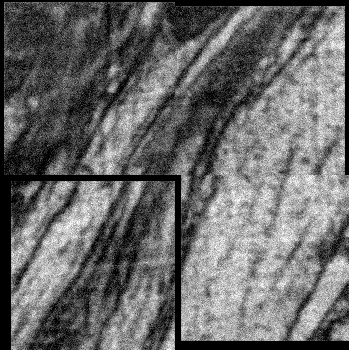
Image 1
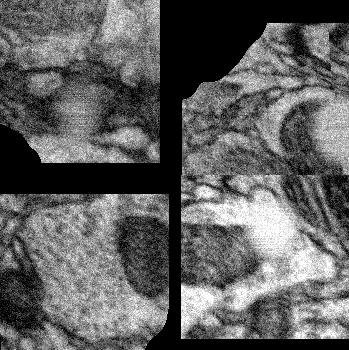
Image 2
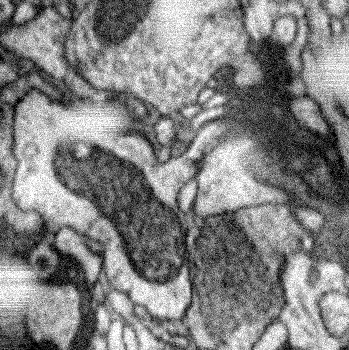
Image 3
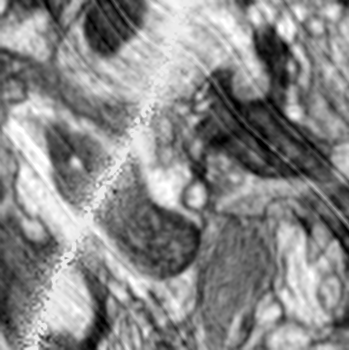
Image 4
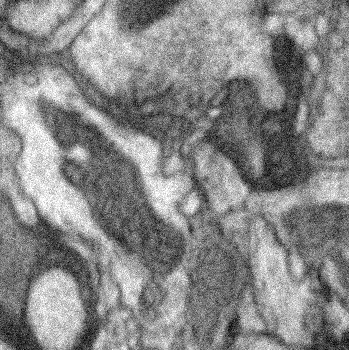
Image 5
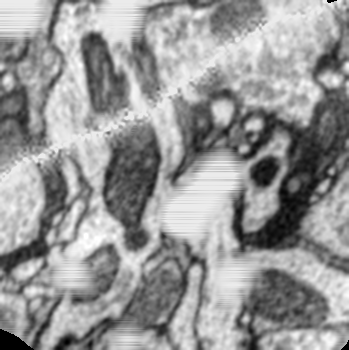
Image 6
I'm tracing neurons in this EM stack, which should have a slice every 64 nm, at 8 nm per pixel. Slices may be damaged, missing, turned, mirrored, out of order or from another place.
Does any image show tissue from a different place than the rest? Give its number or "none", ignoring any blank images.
1

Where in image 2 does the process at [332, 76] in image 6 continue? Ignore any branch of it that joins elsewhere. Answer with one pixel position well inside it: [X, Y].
[61, 347]

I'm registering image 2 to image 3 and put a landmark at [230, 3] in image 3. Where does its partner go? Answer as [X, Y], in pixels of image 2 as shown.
[83, 331]

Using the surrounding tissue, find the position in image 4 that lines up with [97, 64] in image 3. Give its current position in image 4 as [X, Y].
[90, 74]

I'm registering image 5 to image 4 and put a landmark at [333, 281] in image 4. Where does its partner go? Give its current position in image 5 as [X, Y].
[314, 310]

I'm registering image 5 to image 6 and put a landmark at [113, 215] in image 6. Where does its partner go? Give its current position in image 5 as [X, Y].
[133, 245]

